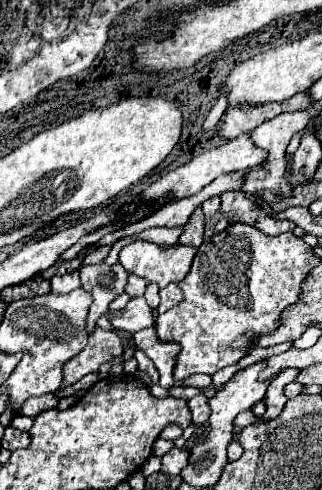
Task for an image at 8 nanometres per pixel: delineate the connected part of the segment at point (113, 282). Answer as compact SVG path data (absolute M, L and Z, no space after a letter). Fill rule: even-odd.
M99 264L99 266L83 266L81 272L81 288L93 294L93 304L87 316L87 332L93 334L97 328L97 320L109 310L109 304L125 292L127 286L127 270L121 264Z

